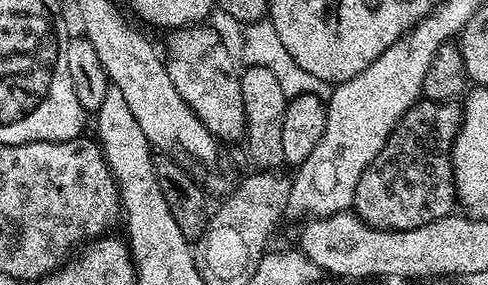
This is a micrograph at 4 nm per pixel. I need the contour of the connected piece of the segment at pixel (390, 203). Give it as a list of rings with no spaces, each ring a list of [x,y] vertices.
[[[421,99],[408,108],[382,151],[362,171],[354,191],[352,209],[370,227],[406,231],[434,223],[457,208],[456,184],[452,174],[452,144],[460,130],[462,109],[455,100]]]

